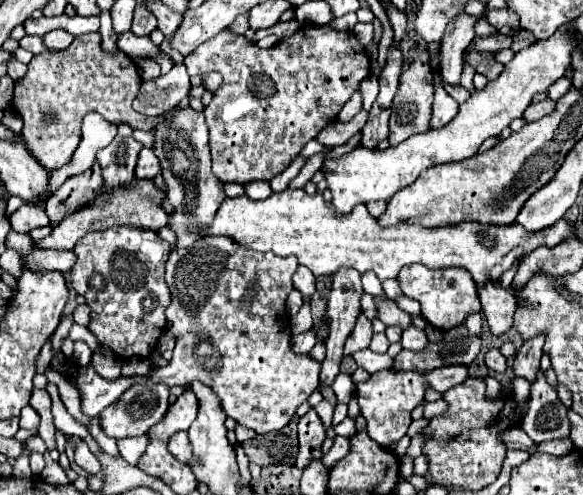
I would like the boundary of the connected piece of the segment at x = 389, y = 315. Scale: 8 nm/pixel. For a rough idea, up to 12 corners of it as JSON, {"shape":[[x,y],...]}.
{"shape":[[374,297],[384,325],[410,327],[410,315],[392,299]]}

